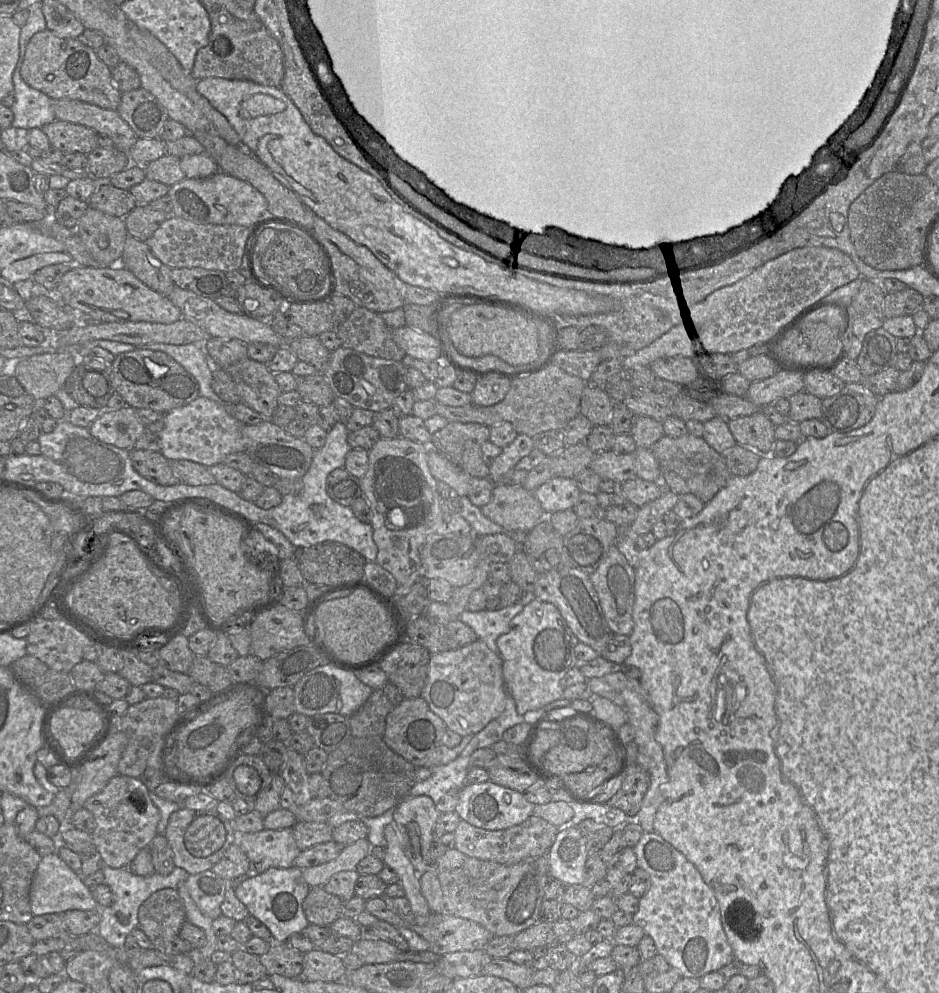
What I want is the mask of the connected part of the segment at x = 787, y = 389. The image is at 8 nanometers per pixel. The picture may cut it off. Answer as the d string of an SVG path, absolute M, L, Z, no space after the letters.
M778 370L769 378L753 381L746 397L761 409L780 398L790 398L803 390L805 390L804 376Z

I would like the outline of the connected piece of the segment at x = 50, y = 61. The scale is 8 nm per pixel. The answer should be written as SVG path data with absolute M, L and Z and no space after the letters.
M48 29L34 34L29 40L20 74L30 87L43 92L52 99L75 99L114 111L121 100L122 93L112 79L111 68L97 57L94 49L84 45L78 38L61 38Z

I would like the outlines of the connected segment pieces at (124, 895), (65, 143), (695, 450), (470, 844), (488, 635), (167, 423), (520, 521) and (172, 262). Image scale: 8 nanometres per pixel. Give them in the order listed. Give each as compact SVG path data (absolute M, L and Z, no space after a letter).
M104 866L101 871L104 874L104 884L113 894L113 903L109 907L100 908L101 921L96 932L115 949L124 949L126 937L138 928L139 907L151 894L162 889L176 889L179 884L184 884L189 876L184 869L178 867L175 867L169 875L153 873L146 877L133 874L128 867L114 869Z
M55 120L43 125L41 130L47 135L50 145L64 154L79 152L87 155L99 147L98 133L81 124Z
M689 432L680 437L664 435L651 450L661 471L663 487L677 495L693 494L703 503L707 503L732 478L723 455L712 448L702 436L695 436Z
M531 815L524 822L503 830L486 830L461 820L454 831L455 849L466 856L503 865L519 863L527 858L547 855L559 828L545 819Z
M524 592L521 600L514 605L497 611L484 609L473 612L466 609L458 620L471 627L479 640L484 642L491 651L499 654L497 638L509 631L511 620L534 598L533 592Z
M199 396L191 403L164 414L164 427L159 433L160 452L169 461L189 460L210 468L223 463L231 454L245 452L243 426L230 415L227 405Z
M495 484L492 499L482 512L506 532L529 532L546 517L533 492L524 486Z
M169 215L145 242L153 254L171 269L200 267L227 273L241 270L245 266L249 274L245 257L249 235L250 229L247 226L203 224Z

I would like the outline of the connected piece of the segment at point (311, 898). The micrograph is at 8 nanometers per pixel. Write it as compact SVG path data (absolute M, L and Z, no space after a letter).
M310 887L303 902L304 915L309 924L329 927L335 920L343 917L345 903L322 887Z

